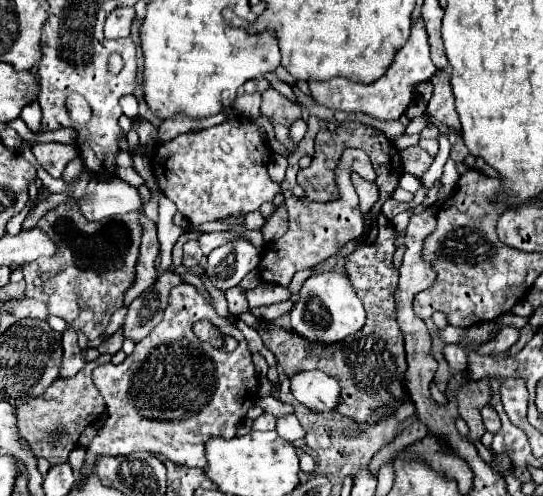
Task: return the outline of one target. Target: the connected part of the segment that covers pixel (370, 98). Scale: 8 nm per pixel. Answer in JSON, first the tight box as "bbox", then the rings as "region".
{"bbox":[309,18,437,120],"region":[[[417,18],[411,28],[411,38],[397,52],[391,68],[377,82],[365,86],[365,84],[353,84],[351,80],[345,80],[345,78],[333,78],[329,82],[313,82],[309,84],[309,88],[311,88],[315,102],[327,108],[345,110],[345,112],[363,112],[377,120],[395,120],[415,100],[415,84],[431,80],[435,72],[437,68],[429,58],[429,40],[425,32],[425,22]]]}

